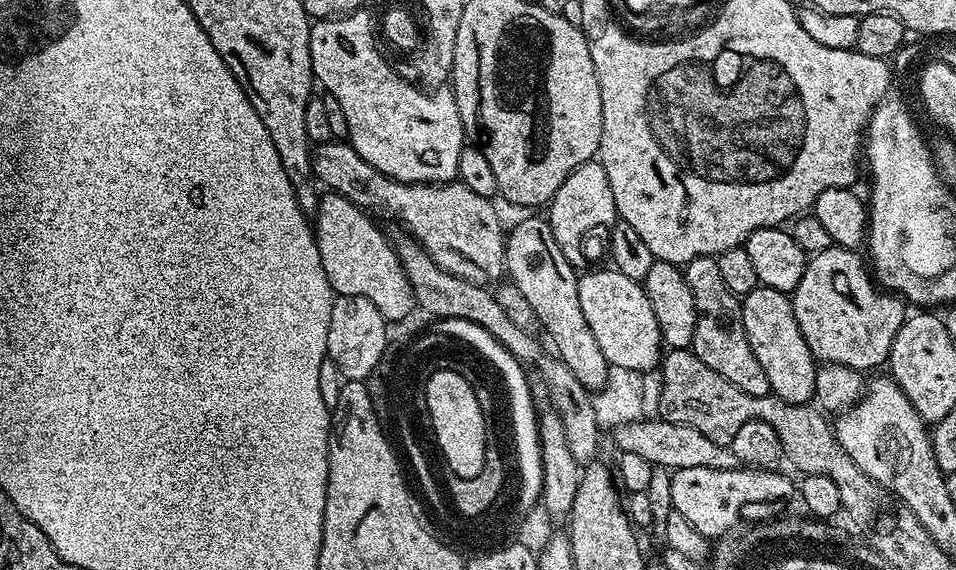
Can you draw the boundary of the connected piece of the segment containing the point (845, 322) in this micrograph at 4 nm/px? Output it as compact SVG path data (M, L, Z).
M835 246L815 253L809 259L806 270L802 274L802 282L798 282L798 286L790 293L792 298L792 305L794 306L794 318L798 318L798 326L802 330L802 338L806 338L806 346L810 346L812 355L816 357L817 361L825 364L841 364L842 366L850 366L851 368L858 368L861 370L869 370L868 368L876 368L879 364L883 365L888 359L894 338L898 334L898 330L904 325L906 319L906 304L901 297L887 291L881 290L878 287L877 281L874 279L873 273L870 271L869 265L860 257L859 251L850 248L837 248Z

